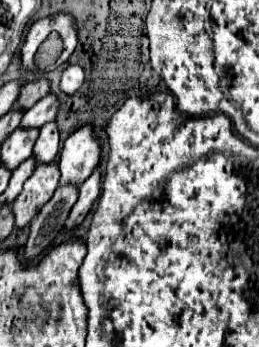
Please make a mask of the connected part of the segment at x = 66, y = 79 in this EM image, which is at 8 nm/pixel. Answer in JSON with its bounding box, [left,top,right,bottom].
[60,64,84,94]

